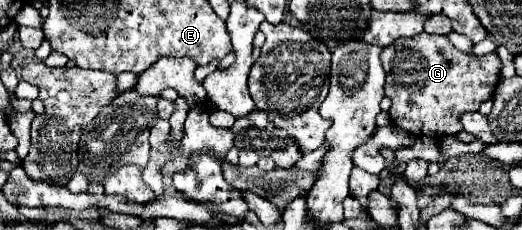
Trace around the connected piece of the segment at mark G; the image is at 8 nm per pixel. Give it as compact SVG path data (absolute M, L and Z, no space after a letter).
M420 32L412 38L398 38L392 46L386 46L382 50L382 66L386 72L386 86L384 86L386 96L392 100L392 108L390 108L392 124L400 126L402 130L414 136L432 136L432 138L458 134L462 130L460 114L478 110L478 106L492 96L500 72L500 60L496 54L486 54L482 58L476 58L456 50L444 36L426 34L426 32Z

